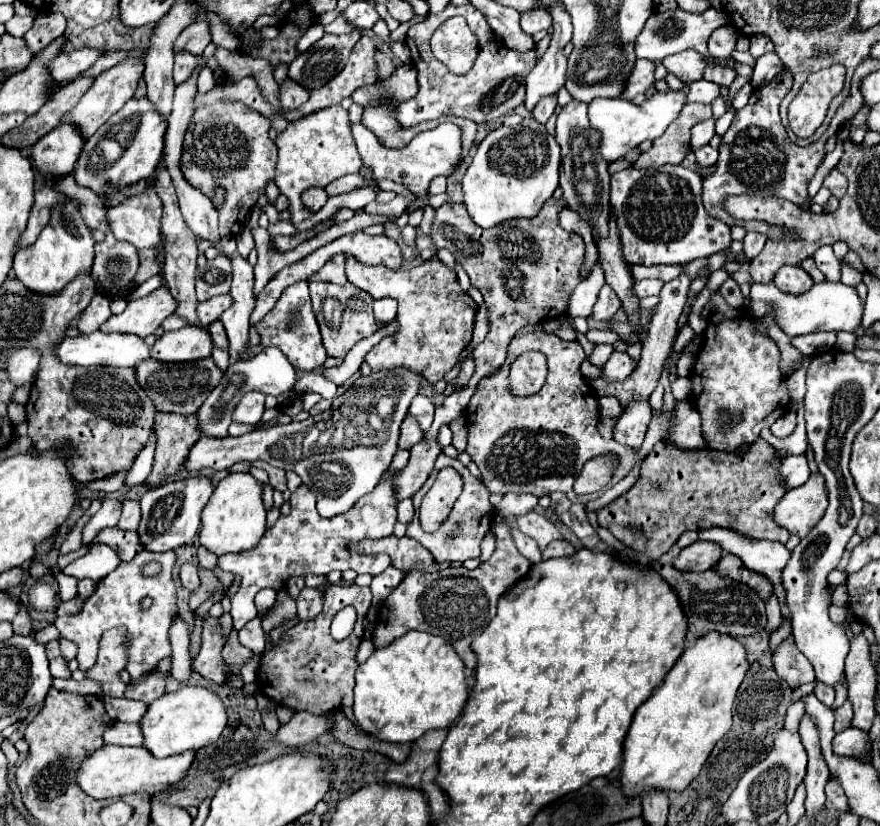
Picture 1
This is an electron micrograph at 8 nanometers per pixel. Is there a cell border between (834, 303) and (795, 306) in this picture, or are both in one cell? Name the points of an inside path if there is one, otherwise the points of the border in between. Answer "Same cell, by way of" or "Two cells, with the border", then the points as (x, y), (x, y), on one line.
Same cell, by way of (815, 308)

